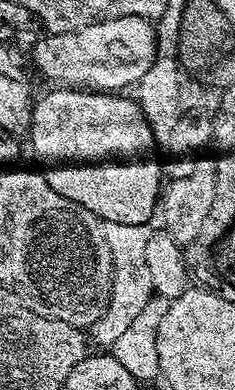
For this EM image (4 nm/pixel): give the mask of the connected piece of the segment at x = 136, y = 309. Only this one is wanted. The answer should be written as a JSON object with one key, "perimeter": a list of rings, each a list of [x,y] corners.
{"perimeter":[[[104,223],[103,233],[113,262],[111,301],[107,304],[107,312],[101,314],[96,324],[91,325],[89,336],[94,343],[96,340],[103,347],[100,349],[107,350],[124,333],[153,295],[149,269],[145,266],[145,242],[149,242],[152,229],[147,224]]]}

